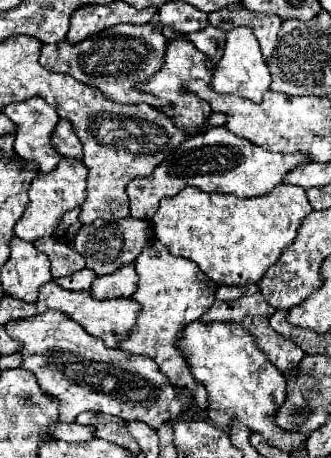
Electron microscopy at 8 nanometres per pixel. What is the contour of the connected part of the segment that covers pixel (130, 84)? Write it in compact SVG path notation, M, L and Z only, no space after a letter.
M152 23L146 25L114 25L108 31L102 31L78 45L60 41L56 45L44 45L40 55L40 65L54 73L68 73L80 83L96 87L116 103L150 103L160 107L162 101L152 95L142 95L136 91L138 81L146 81L158 67L162 67L162 55L166 49L166 37Z

